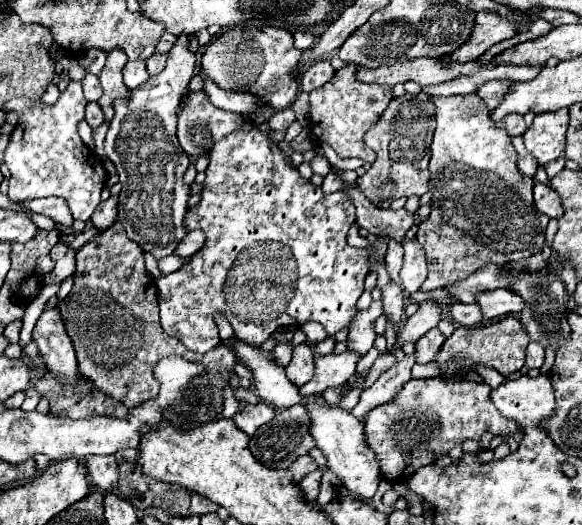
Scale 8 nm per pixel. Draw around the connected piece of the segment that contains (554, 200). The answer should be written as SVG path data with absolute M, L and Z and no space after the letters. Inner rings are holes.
M534 183L534 203L538 211L548 215L550 219L560 219L564 215L564 209L560 207L560 197L552 191L552 187L546 187L542 183Z

